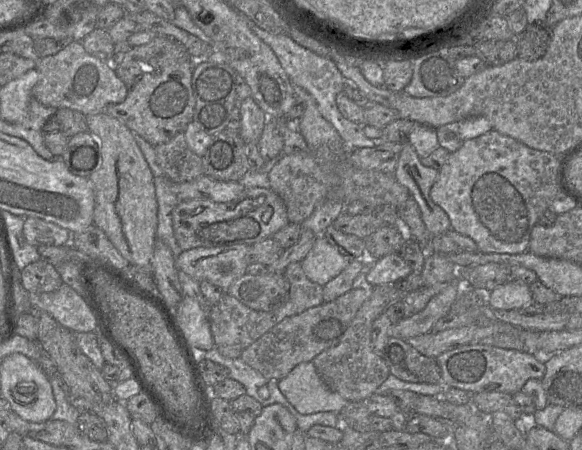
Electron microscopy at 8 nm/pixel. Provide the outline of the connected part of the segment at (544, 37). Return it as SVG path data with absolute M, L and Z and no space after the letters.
M544 21L528 24L521 34L515 36L517 58L533 61L544 56L551 41L552 28Z

